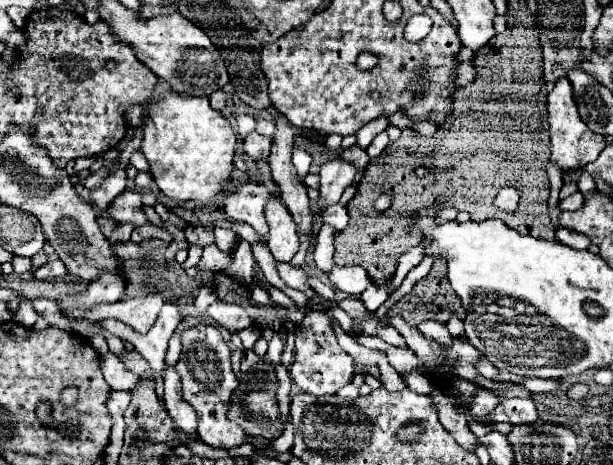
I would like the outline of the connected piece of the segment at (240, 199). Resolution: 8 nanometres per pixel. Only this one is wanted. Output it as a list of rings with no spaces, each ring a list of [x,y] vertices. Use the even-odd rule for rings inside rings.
[[[245,184],[225,200],[225,212],[233,220],[245,222],[253,226],[261,236],[265,236],[267,224],[263,222],[263,202],[267,196],[269,190],[263,184]]]

